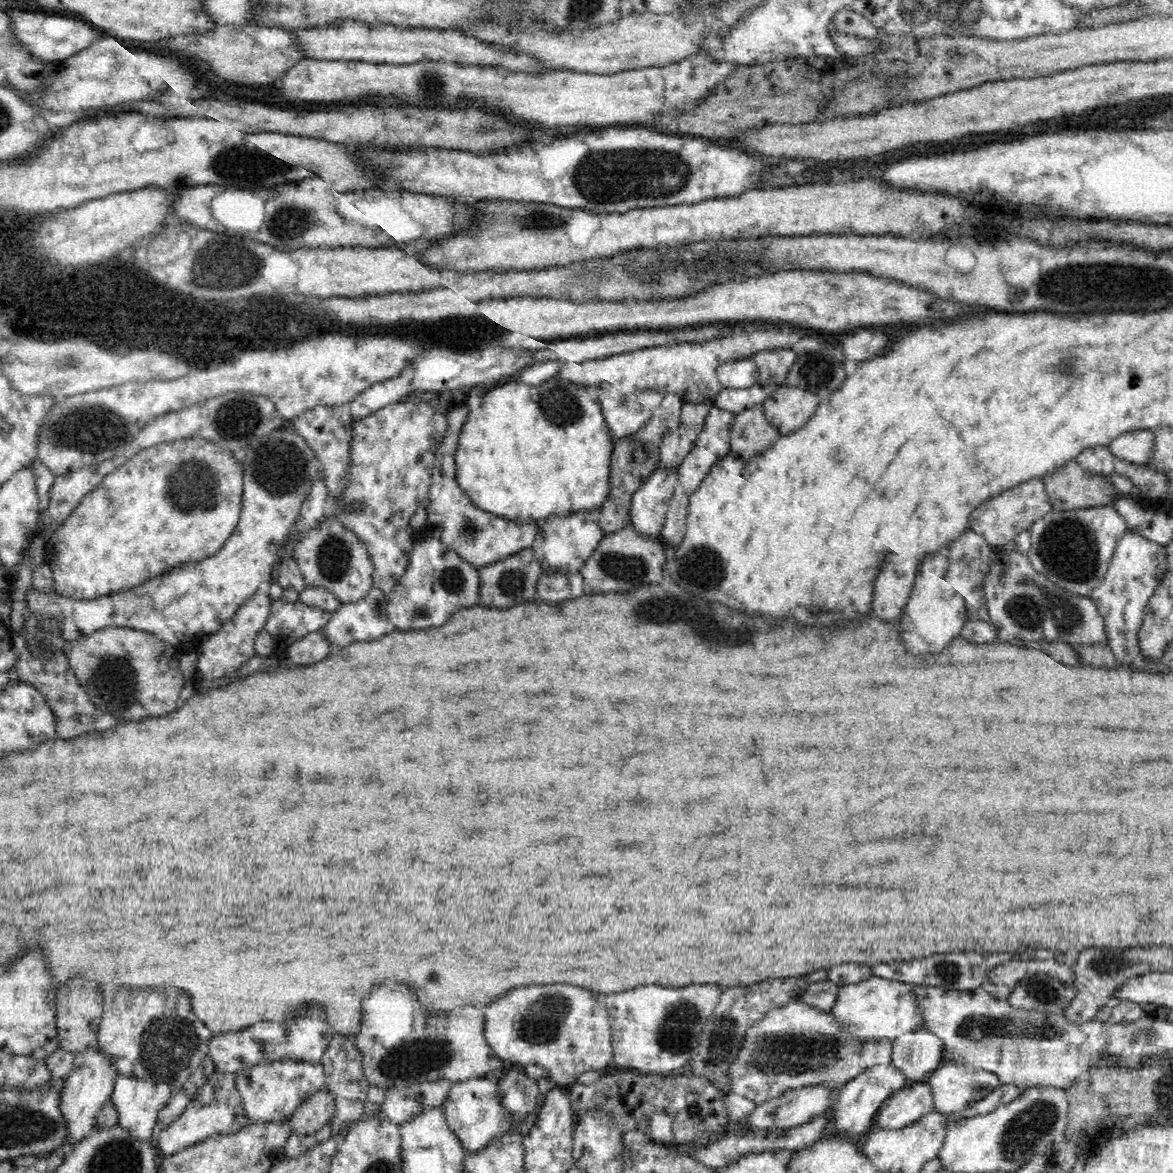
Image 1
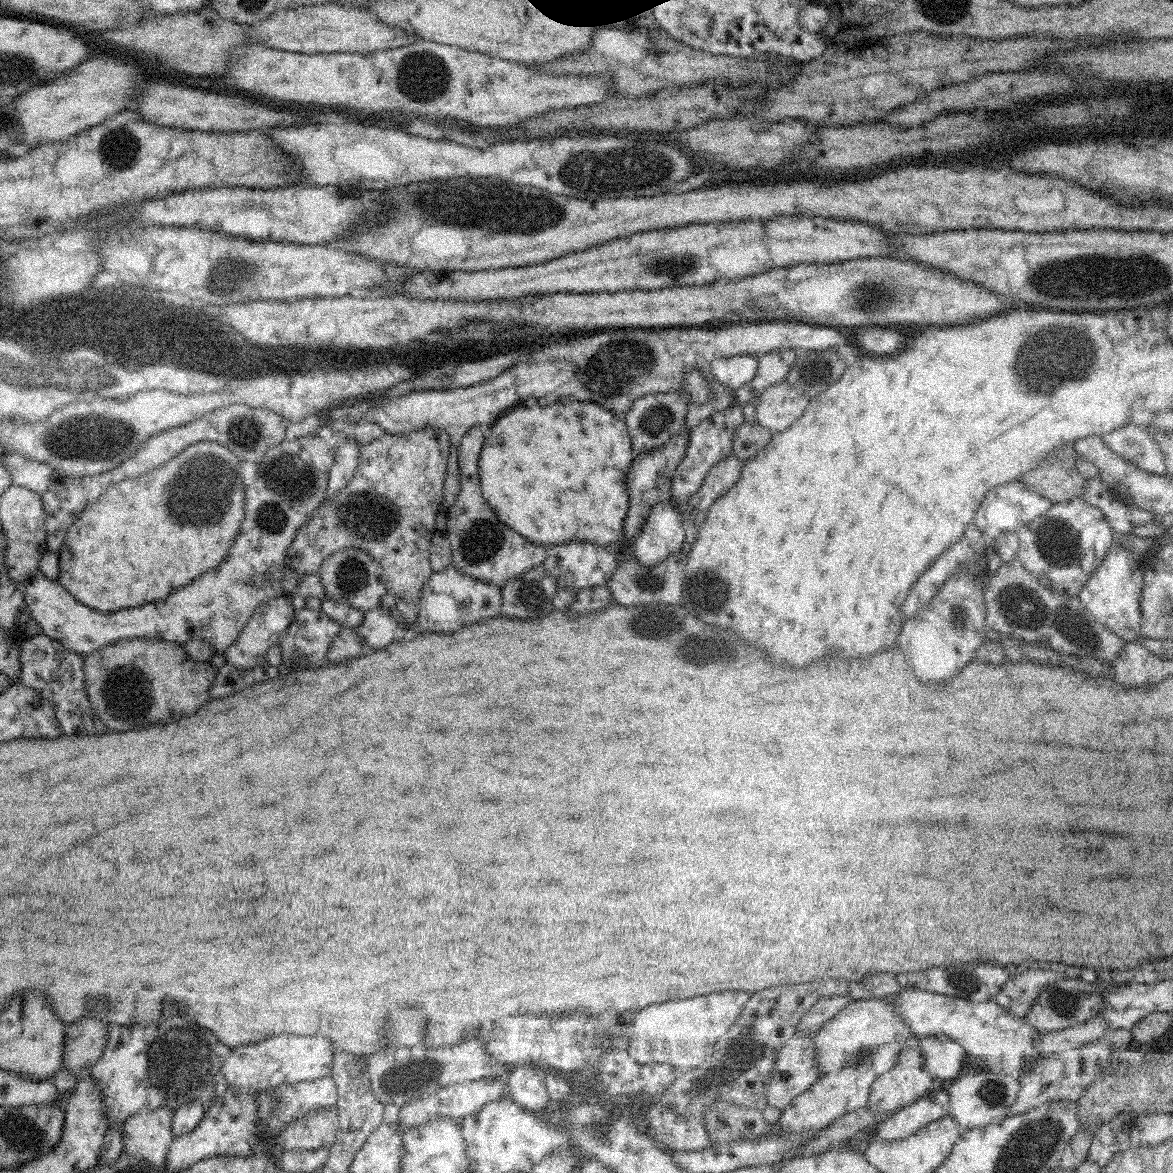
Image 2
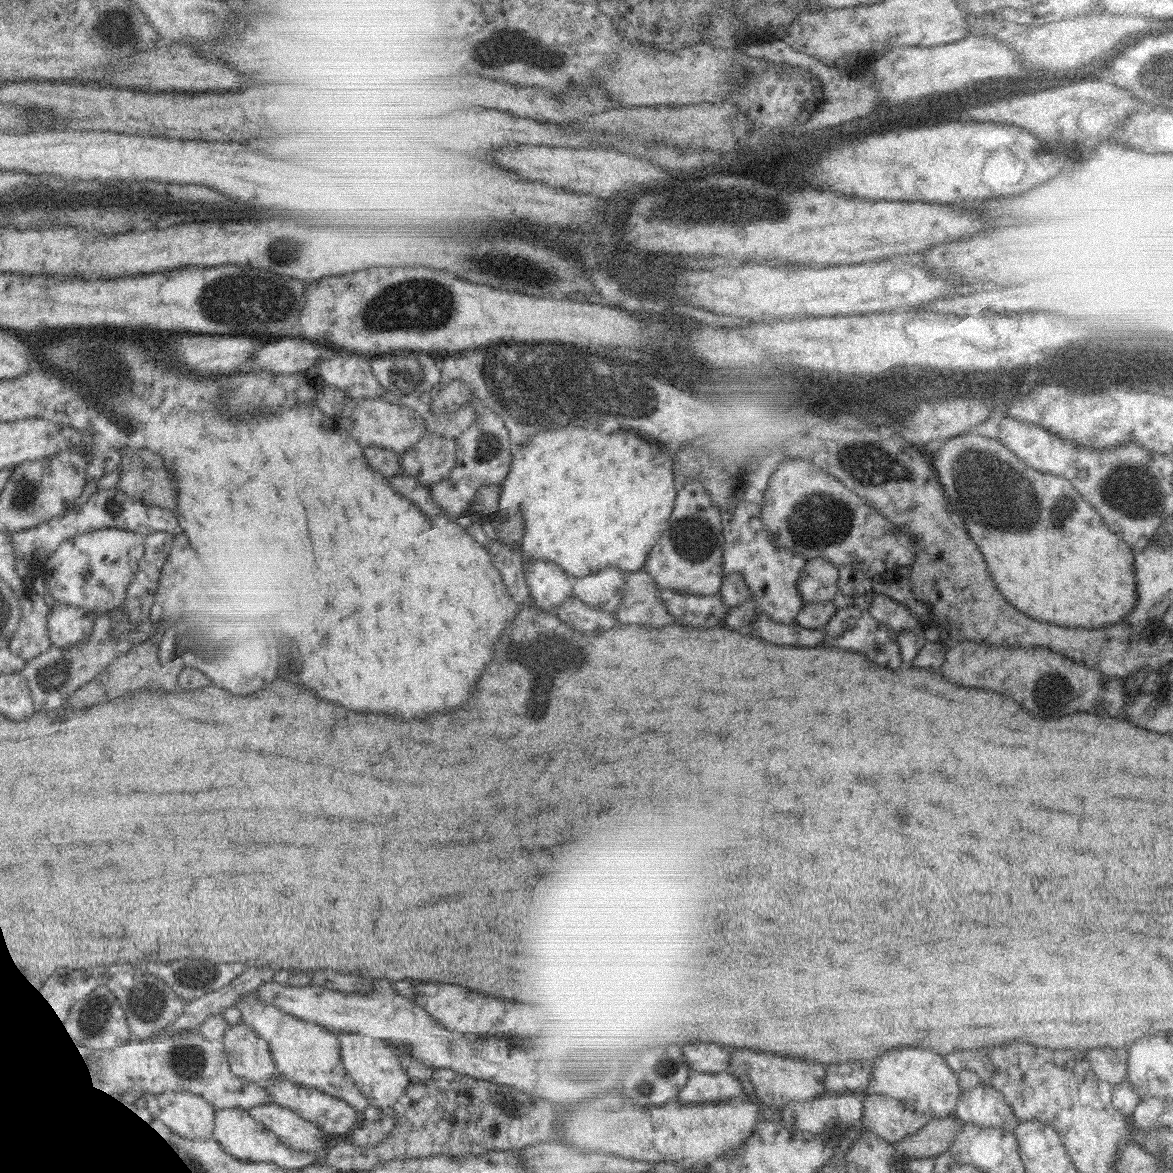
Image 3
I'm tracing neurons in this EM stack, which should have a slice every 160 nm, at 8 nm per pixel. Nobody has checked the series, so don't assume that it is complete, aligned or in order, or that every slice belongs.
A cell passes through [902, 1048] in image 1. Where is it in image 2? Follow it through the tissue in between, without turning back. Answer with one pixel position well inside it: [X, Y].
[940, 1056]

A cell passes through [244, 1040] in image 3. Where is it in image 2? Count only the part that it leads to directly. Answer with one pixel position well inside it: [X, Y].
[908, 1081]

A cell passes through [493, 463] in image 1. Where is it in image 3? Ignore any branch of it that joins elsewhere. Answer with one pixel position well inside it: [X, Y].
[597, 496]

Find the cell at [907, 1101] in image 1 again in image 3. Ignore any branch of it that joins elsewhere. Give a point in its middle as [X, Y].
[297, 1134]

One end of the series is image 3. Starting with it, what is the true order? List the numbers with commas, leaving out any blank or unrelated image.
3, 2, 1

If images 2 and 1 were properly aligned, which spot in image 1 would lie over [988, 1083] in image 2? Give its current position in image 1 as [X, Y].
[976, 1075]

